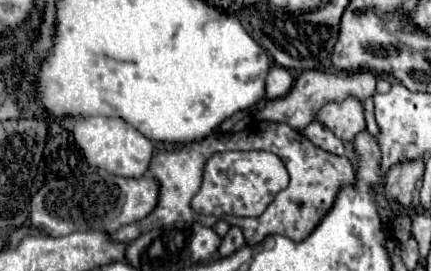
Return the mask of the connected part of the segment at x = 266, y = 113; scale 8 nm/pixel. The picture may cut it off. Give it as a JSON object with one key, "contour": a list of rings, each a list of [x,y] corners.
{"contour":[[[304,71],[292,85],[292,89],[278,99],[266,101],[264,109],[260,107],[254,113],[256,121],[276,121],[276,123],[286,123],[292,129],[304,131],[318,115],[318,111],[326,105],[326,103],[342,103],[346,97],[354,95],[358,99],[368,99],[374,95],[374,85],[376,85],[376,77],[370,71],[360,71],[360,73],[346,73],[344,77],[336,75],[336,73],[322,73],[322,71]]]}

